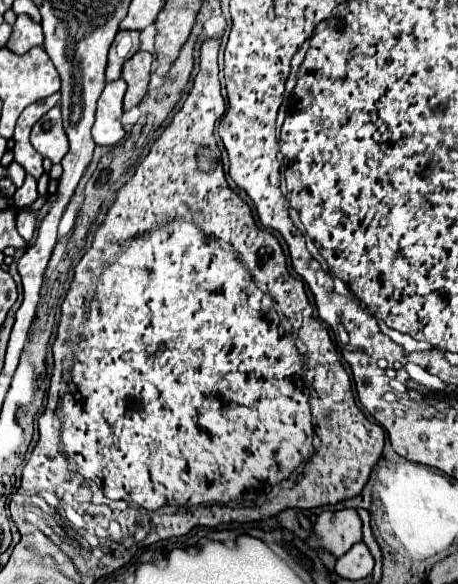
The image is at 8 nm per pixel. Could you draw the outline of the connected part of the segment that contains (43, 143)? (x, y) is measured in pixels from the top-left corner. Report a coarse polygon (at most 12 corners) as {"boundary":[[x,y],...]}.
{"boundary":[[60,105],[32,127],[30,141],[52,163],[68,153]]}

